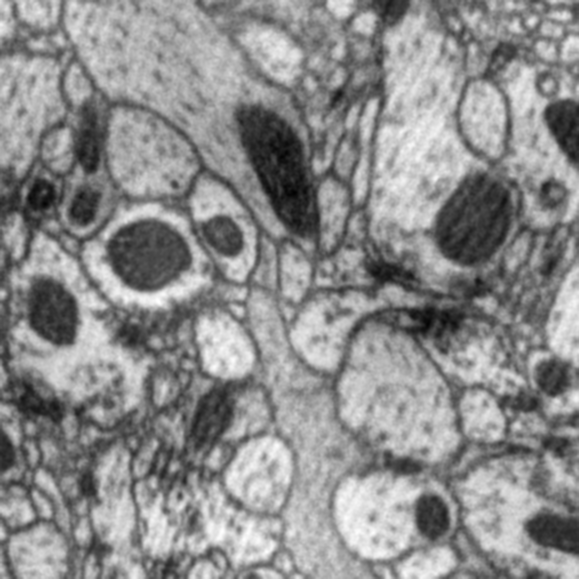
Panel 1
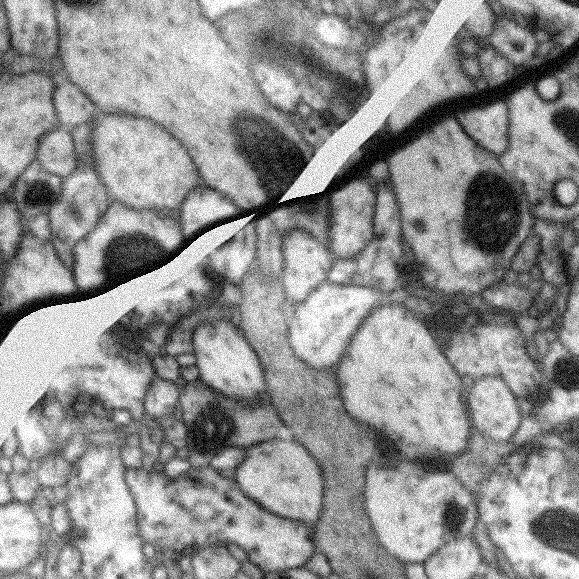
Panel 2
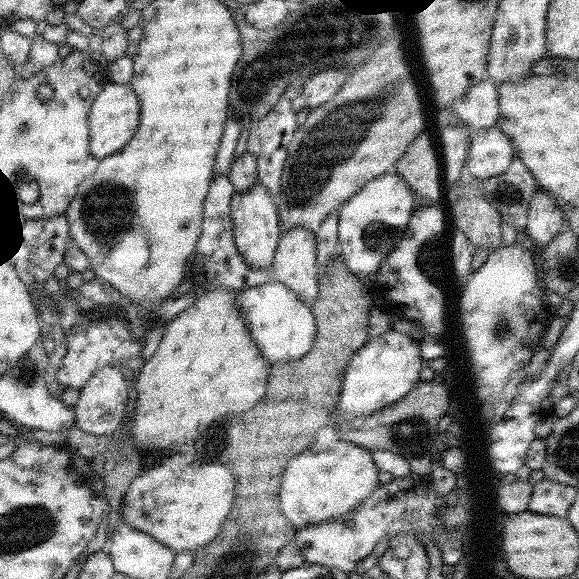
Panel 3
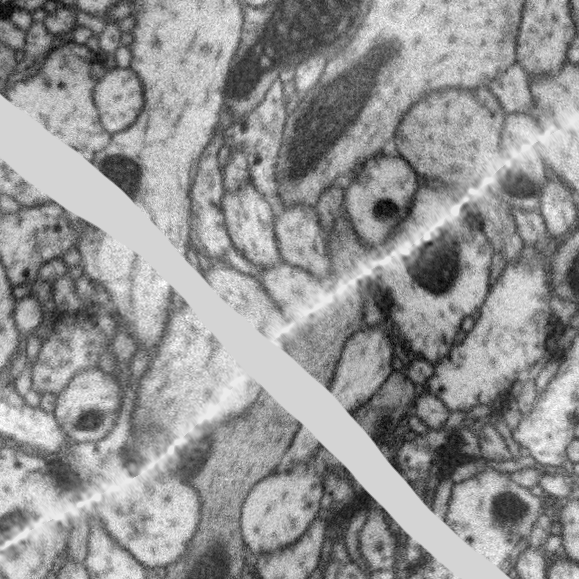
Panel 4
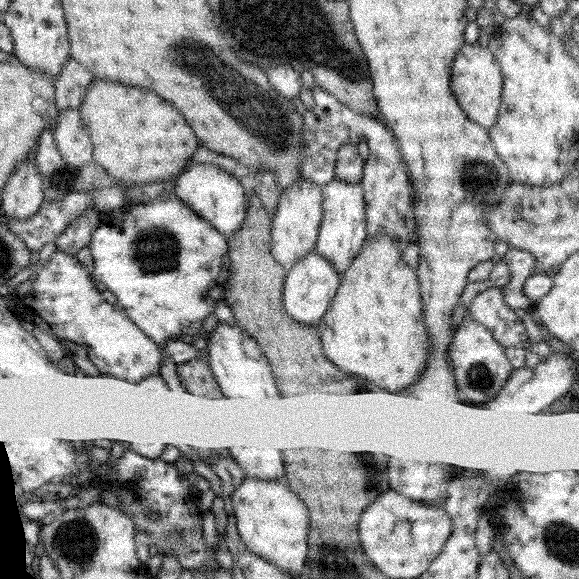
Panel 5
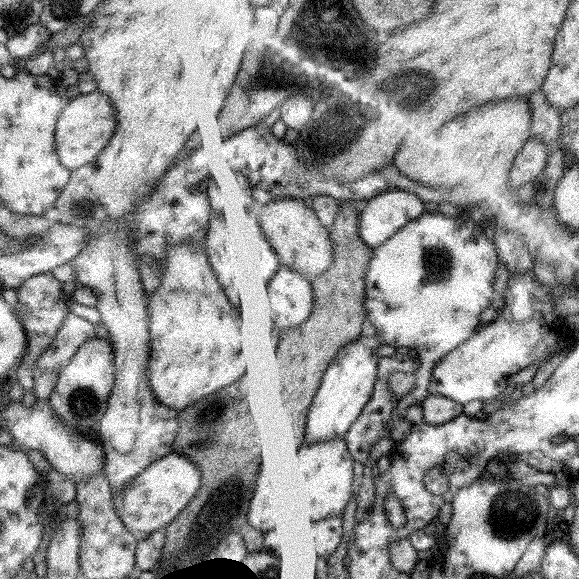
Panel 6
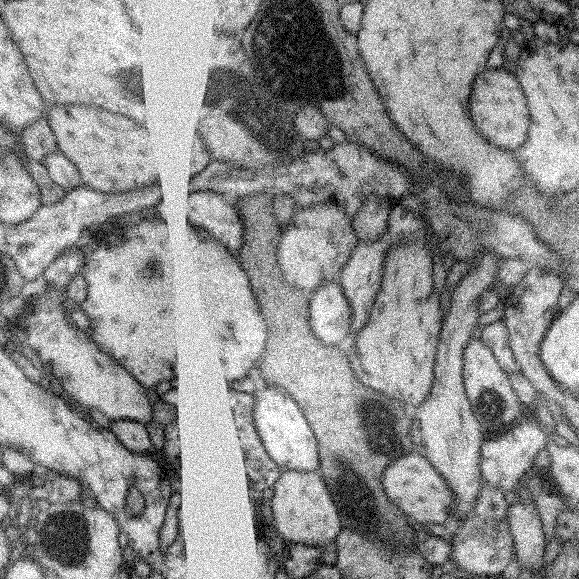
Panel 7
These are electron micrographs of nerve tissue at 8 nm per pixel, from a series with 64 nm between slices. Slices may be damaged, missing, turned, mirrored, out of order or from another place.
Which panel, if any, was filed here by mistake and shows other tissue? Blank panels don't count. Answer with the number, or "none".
none

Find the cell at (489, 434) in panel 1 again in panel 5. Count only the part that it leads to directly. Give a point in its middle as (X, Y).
(479, 363)

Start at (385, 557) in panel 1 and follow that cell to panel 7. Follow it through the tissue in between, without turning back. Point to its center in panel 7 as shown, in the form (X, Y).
(414, 486)

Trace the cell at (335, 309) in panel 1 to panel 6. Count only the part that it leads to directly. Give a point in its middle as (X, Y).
(288, 299)

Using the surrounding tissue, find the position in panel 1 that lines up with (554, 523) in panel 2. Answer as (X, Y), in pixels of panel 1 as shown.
(547, 520)

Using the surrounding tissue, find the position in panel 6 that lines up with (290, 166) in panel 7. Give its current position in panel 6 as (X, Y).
(317, 162)

